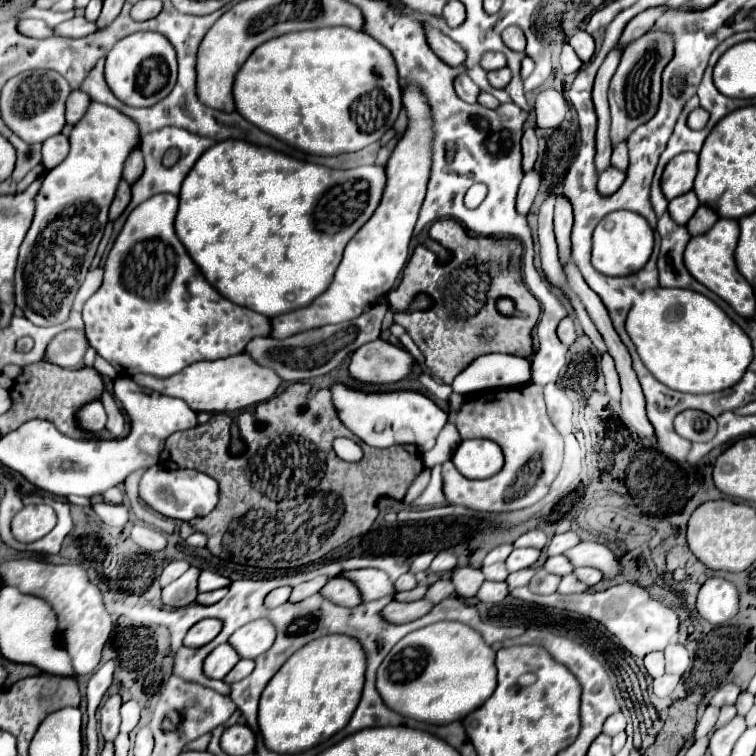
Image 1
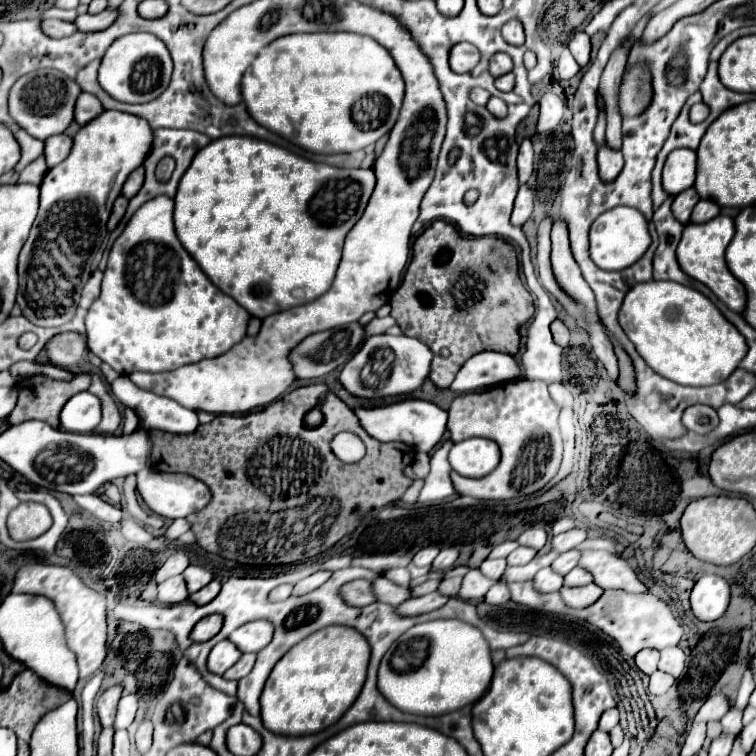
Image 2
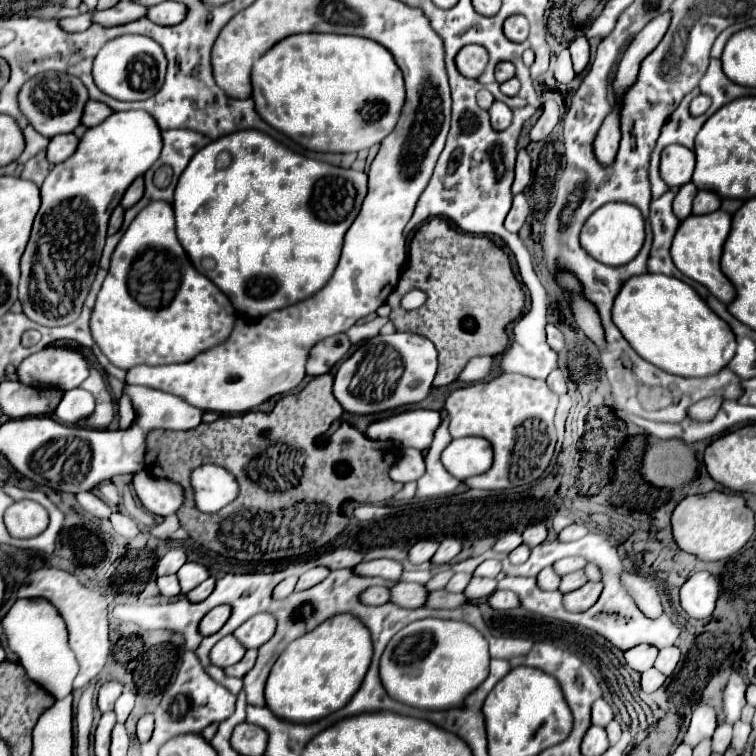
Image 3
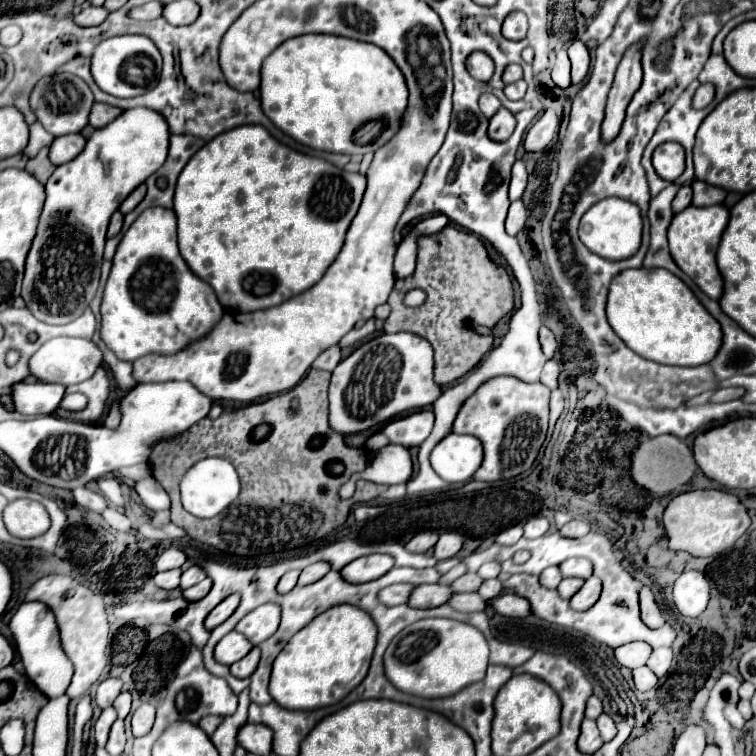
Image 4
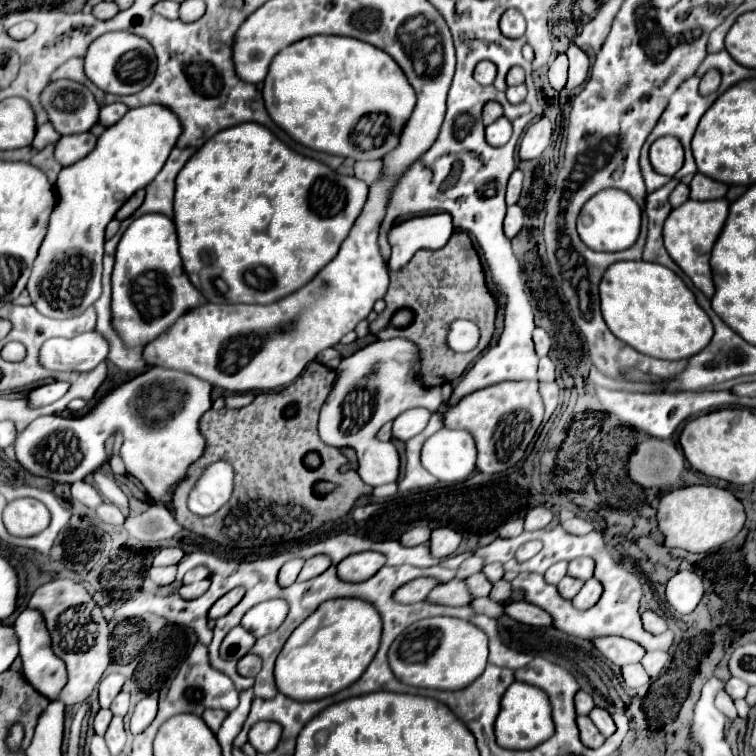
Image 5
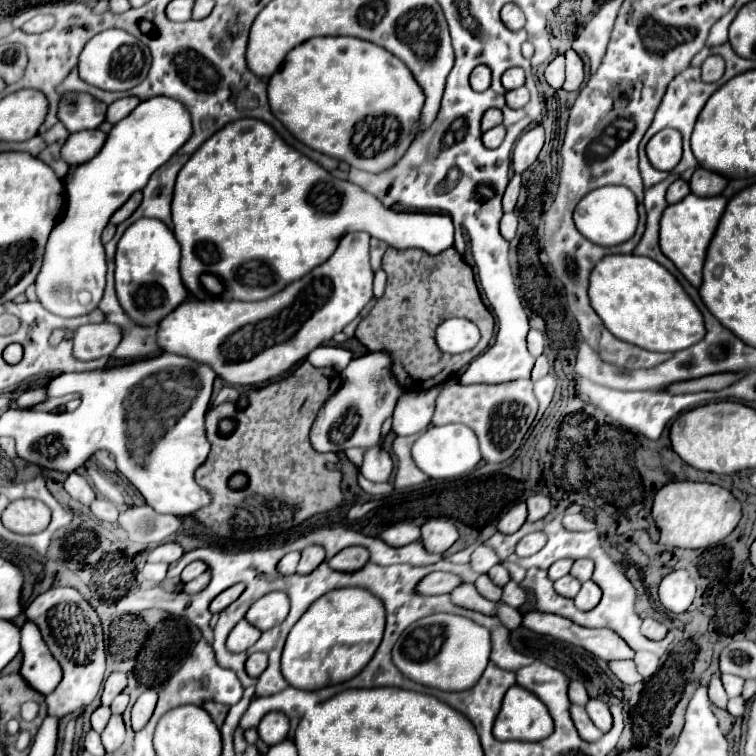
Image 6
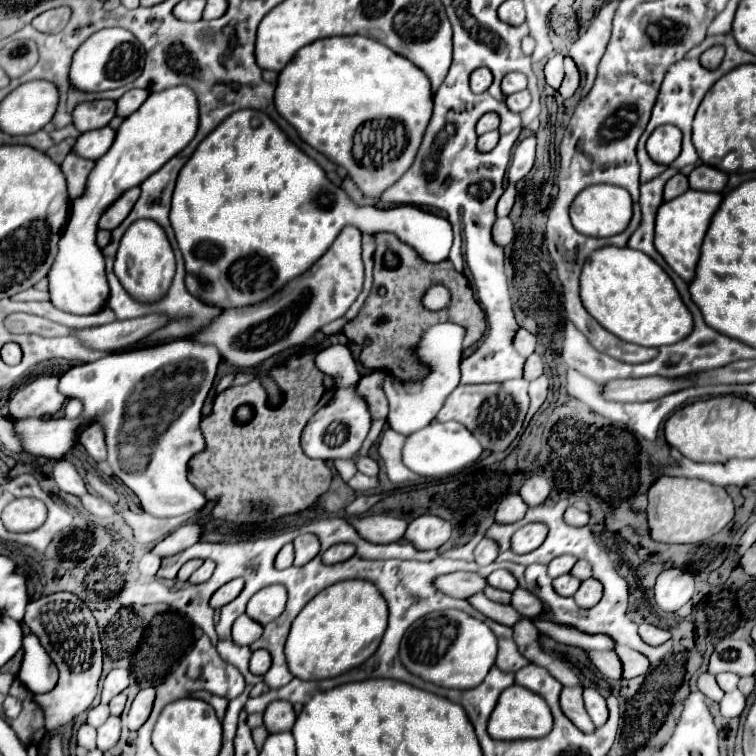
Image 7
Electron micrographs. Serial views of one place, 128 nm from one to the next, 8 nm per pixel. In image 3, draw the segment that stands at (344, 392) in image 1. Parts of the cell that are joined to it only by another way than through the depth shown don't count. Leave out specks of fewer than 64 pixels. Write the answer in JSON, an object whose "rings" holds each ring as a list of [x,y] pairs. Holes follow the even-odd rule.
{"rings":[[[404,410],[400,414],[370,422],[366,436],[370,440],[392,440],[398,446],[428,450],[440,420],[440,412],[436,410]]]}

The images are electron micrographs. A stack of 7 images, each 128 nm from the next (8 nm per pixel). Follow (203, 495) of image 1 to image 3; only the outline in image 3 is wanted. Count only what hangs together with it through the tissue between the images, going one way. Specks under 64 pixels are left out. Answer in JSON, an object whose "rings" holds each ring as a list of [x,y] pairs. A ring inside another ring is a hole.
{"rings":[[[148,470],[134,474],[134,490],[146,510],[158,516],[170,516],[184,504],[184,488],[168,478],[154,478]]]}

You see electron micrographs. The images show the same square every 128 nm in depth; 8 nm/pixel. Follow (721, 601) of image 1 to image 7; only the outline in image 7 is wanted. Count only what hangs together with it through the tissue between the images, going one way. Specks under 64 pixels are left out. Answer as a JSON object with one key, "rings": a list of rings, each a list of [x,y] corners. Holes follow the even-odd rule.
{"rings":[[[680,568],[664,570],[654,586],[656,606],[664,612],[680,610],[692,598],[692,594],[694,594],[694,578],[692,574]]]}

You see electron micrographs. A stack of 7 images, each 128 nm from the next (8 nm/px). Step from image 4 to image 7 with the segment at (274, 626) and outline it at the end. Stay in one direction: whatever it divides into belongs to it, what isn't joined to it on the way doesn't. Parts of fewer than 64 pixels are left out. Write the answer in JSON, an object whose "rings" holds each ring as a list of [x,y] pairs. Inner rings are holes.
{"rings":[[[274,584],[274,586],[262,588],[260,592],[256,592],[256,594],[250,598],[248,608],[246,608],[246,614],[248,614],[252,620],[256,620],[258,624],[266,626],[268,622],[276,620],[276,618],[284,612],[284,606],[286,606],[284,586]]]}

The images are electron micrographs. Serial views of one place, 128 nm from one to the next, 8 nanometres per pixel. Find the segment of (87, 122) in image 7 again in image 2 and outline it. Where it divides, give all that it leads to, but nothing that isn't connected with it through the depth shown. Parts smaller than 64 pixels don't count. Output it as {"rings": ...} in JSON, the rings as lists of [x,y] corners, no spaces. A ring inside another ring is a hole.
{"rings":[[[34,70],[30,74],[20,76],[10,88],[8,110],[22,130],[26,130],[38,140],[46,140],[54,134],[62,134],[74,120],[74,102],[80,92],[80,86],[58,70]]]}

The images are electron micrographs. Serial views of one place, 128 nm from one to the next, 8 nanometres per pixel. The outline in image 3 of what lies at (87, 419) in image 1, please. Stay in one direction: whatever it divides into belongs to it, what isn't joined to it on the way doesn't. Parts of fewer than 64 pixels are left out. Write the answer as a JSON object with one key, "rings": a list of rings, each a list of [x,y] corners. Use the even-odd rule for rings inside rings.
{"rings":[[[76,388],[64,392],[60,404],[54,410],[54,418],[66,426],[76,426],[92,412],[94,412],[94,396],[82,388]]]}

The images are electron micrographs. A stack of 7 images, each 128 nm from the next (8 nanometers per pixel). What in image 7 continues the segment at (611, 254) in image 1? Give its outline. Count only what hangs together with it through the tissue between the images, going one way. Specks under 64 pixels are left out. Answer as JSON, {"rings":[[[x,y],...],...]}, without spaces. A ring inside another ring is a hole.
{"rings":[[[596,184],[596,186],[590,186],[588,190],[582,190],[576,196],[576,200],[572,202],[572,208],[570,208],[570,218],[572,218],[574,228],[578,232],[582,232],[584,236],[610,238],[610,236],[616,236],[616,234],[624,232],[626,226],[630,224],[630,218],[632,218],[632,198],[620,186]]]}

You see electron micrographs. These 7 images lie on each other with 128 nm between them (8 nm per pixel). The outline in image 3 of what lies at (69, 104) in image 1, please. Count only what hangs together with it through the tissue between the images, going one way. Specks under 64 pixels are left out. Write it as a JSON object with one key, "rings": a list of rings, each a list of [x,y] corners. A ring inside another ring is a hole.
{"rings":[[[88,100],[86,106],[84,106],[82,124],[84,124],[86,128],[98,126],[98,124],[100,124],[102,120],[106,120],[110,114],[112,114],[112,110],[110,110],[106,104],[102,104],[102,102],[98,102],[98,100]]]}

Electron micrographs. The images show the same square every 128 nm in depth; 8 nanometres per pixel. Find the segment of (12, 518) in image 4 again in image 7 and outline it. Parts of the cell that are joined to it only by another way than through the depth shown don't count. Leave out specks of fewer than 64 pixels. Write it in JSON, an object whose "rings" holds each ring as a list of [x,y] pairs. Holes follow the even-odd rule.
{"rings":[[[14,498],[2,510],[2,522],[10,532],[32,532],[46,522],[46,504],[36,498]]]}

